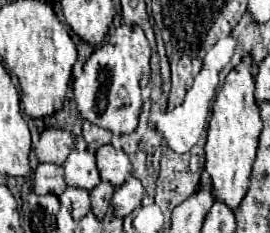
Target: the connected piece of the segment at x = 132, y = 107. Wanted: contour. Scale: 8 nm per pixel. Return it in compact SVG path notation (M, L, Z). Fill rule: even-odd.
M123 24L115 28L115 32L89 56L83 74L73 82L73 98L81 116L113 134L131 134L139 122L141 106L150 97L149 56L151 48L139 26Z

